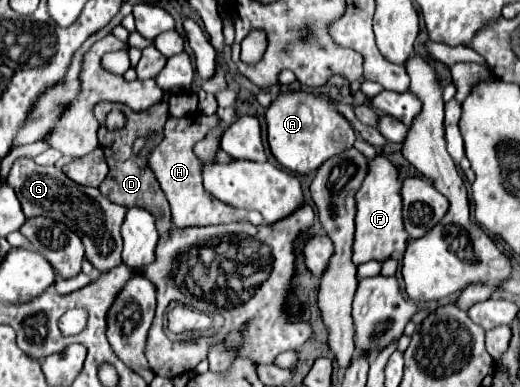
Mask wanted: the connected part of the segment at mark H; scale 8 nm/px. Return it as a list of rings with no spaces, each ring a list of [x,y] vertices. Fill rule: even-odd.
[[[204,113],[186,115],[182,119],[168,117],[164,125],[162,141],[148,153],[148,167],[154,171],[168,203],[172,209],[172,223],[176,227],[188,227],[188,225],[218,225],[218,223],[232,223],[232,221],[252,221],[254,225],[262,223],[262,215],[256,211],[242,211],[234,209],[216,197],[212,197],[202,187],[202,175],[200,175],[200,161],[196,159],[192,147],[204,139],[204,135],[220,121],[216,115],[208,117]]]

